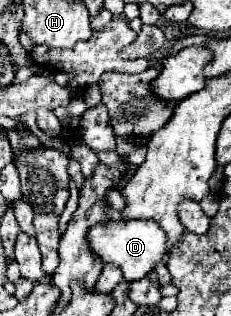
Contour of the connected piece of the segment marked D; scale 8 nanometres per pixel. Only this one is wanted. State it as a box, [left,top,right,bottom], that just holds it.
[87,220,167,280]

